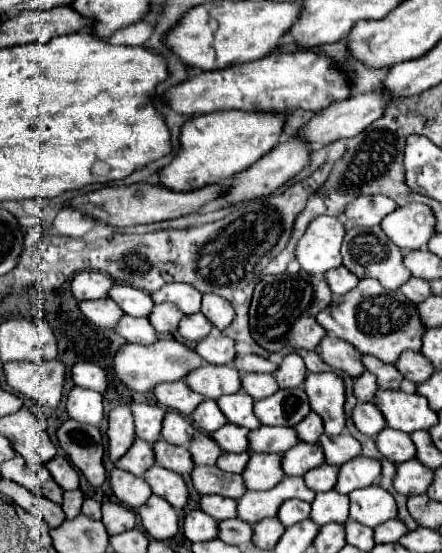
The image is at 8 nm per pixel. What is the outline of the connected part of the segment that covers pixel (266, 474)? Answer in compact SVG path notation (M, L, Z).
M252 454L244 470L244 484L248 490L268 490L274 488L282 478L282 468L278 466L282 454Z

